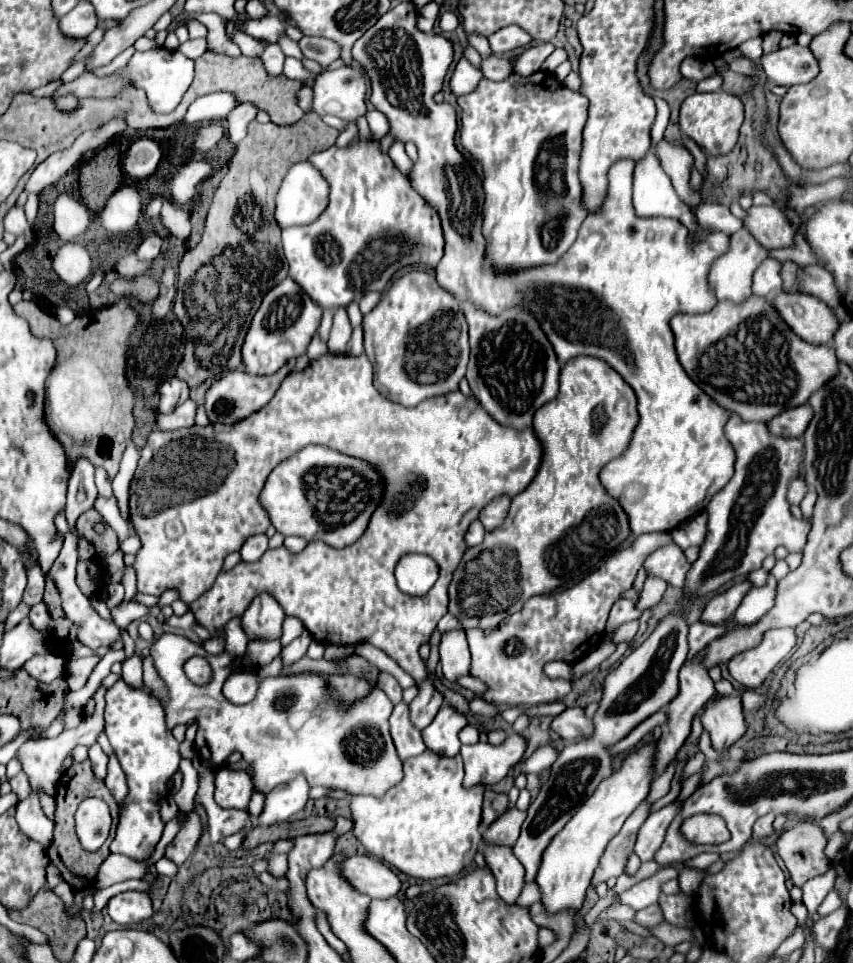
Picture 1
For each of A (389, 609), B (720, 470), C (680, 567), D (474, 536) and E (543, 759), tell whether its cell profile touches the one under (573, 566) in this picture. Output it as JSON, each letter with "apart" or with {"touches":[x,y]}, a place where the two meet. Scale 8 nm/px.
{"A":{"touches":[541,461]},"B":{"touches":[630,439]},"C":"apart","D":{"touches":[480,543]},"E":"apart"}

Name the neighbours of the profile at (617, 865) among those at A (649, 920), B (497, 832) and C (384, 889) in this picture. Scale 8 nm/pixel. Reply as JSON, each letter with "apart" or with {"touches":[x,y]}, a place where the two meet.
{"A":"apart","B":"apart","C":"apart"}

